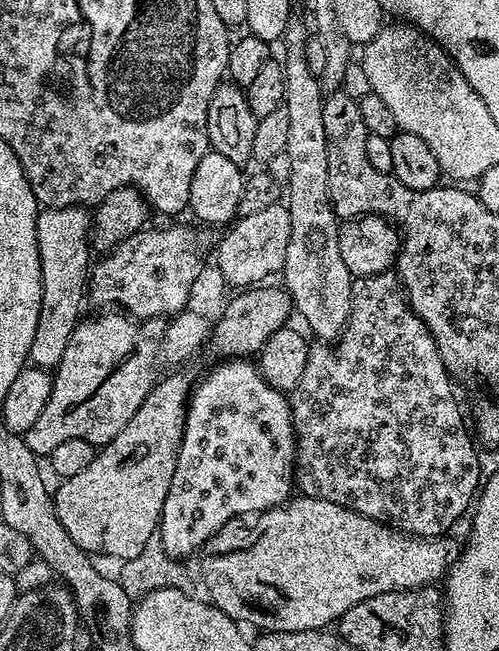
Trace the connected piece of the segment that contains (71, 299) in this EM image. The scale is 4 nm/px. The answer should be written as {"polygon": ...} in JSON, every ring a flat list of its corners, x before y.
{"polygon":[[72,204,68,208,41,207,36,213,38,234,38,258,42,266,42,310,38,314,38,330,34,330,34,342,30,342,29,361,35,367,55,370,66,354,66,346,74,334,76,325,81,323,80,303,86,300,86,289,90,283,90,237,94,232,94,216,87,207]]}

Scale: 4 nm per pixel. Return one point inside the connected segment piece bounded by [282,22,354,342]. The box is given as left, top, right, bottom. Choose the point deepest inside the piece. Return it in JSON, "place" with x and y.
{"place":[315,277]}

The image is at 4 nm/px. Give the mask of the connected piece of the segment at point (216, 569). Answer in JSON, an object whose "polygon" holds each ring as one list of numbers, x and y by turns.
{"polygon":[[303,494,293,495,291,498,284,501,284,503,274,506,273,508,267,508,261,512,251,512,250,514,242,514,241,516,235,516,230,522,226,522,219,530,206,541,203,546,202,551,199,553,198,559,200,559,200,572,204,575,204,588,208,593,206,593,207,599,211,603,215,604,218,610,222,610,226,615,228,615,232,620,239,622,241,625,249,626,248,624,253,624,254,627,260,628,256,630,263,630,264,632,301,632,302,630,314,630,319,628,321,630,327,629,329,626,335,625,342,614,346,614,346,610,350,610,350,606,358,606,358,602,364,602,366,598,372,598,374,594,380,594,382,592,406,592,409,590,424,590,432,584,441,579,447,573,450,561,454,556,454,548,447,544,447,539,444,538,421,538,418,536,409,536,407,532,402,532,394,528,389,528,387,524,381,524,379,520,371,520,366,518,362,514,358,514,354,510,350,510,346,506,338,506,334,502,326,502,322,498,317,496,306,496]]}

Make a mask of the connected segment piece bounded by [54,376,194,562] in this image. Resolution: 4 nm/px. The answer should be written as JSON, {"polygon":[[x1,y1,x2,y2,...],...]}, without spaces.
{"polygon":[[168,376,165,380,164,377,157,379,156,383,152,385,150,394,146,394,142,406,138,406,138,414,134,414,134,418,130,418,130,422,126,422,126,426,122,426,122,434,115,436,109,444,103,445,97,451,94,462,90,462,90,466,86,466,86,470,82,470,82,474,74,474,73,476,61,479,59,481,60,485,54,488,54,503,56,505,56,513,58,514,58,522,62,522,62,526,66,528,66,534,70,534,72,541,83,552,89,554,101,552,104,556,117,556,117,561,123,562,142,553,142,548,149,541,150,536,158,532,160,515,164,509,166,494,170,494,170,482,174,478,174,466,178,462,178,450,182,446,184,419,188,416,188,401,192,395,193,387,193,381,183,380,180,376]]}

